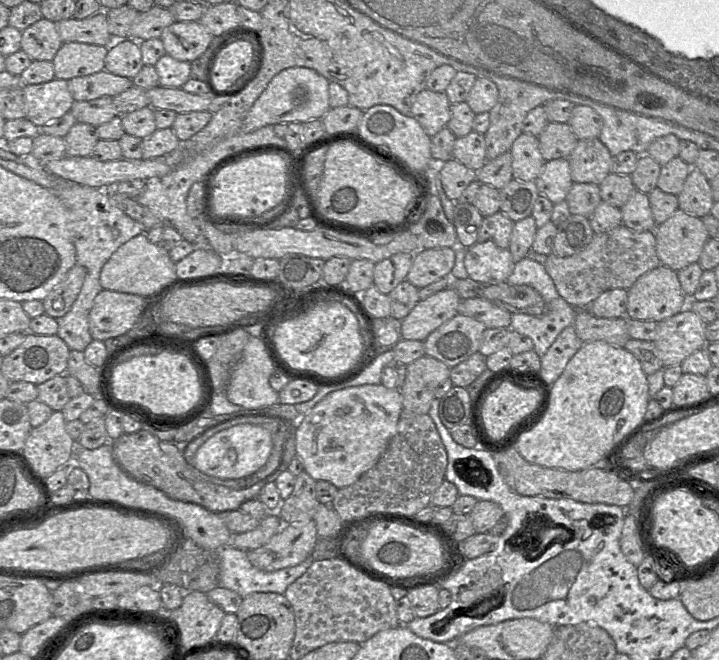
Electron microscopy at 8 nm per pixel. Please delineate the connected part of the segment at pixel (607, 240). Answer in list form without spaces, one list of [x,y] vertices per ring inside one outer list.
[[[624,225],[595,234],[591,243],[578,254],[569,257],[551,254],[544,264],[559,295],[577,310],[587,310],[605,291],[630,289],[640,277],[659,265],[654,231],[637,232]]]

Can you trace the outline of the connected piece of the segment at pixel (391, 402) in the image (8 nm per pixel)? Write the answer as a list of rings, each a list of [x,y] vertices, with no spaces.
[[[381,383],[347,387],[331,392],[296,421],[296,455],[301,458],[304,470],[316,481],[328,481],[338,489],[347,487],[378,462],[397,431],[402,410],[400,389],[386,388]]]

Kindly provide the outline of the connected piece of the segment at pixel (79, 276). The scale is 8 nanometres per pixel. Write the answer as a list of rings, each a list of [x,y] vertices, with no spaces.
[[[75,264],[60,282],[42,301],[44,314],[57,319],[64,316],[72,307],[86,277],[86,268]]]

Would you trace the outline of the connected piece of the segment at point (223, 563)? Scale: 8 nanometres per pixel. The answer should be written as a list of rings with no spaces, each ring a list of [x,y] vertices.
[[[223,545],[216,552],[220,558],[219,586],[238,593],[242,598],[255,592],[273,592],[284,595],[287,587],[301,577],[314,562],[309,556],[308,559],[296,566],[267,572],[256,568],[249,561],[247,551],[241,550],[233,545]]]

